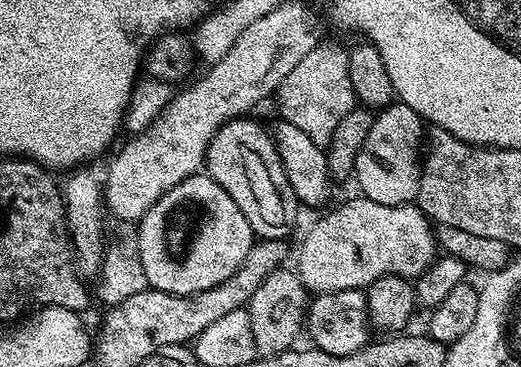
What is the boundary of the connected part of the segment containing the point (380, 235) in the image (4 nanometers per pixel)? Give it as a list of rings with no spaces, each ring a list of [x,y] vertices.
[[[355,197],[322,215],[300,246],[300,282],[313,295],[359,290],[387,274],[415,280],[438,257],[433,223],[419,205],[391,206]]]

